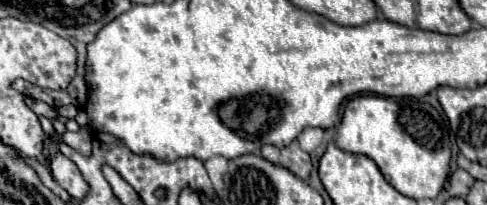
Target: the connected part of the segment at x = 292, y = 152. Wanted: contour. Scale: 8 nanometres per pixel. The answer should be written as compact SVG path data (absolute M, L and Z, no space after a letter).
M298 141L290 143L288 147L274 147L274 145L264 145L260 149L260 157L264 157L270 163L276 163L288 171L292 171L296 177L300 179L308 179L310 171L312 171L312 163L310 163L310 155L306 151L300 149Z

